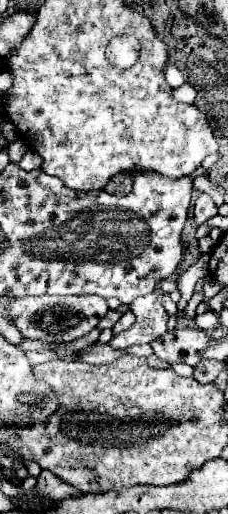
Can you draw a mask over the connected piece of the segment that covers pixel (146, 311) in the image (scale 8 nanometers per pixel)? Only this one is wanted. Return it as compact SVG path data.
M156 290L150 292L148 296L136 298L132 302L132 312L136 314L136 324L126 332L116 334L110 340L112 348L124 350L134 344L148 344L166 332L168 312L164 310L162 302L156 298Z

